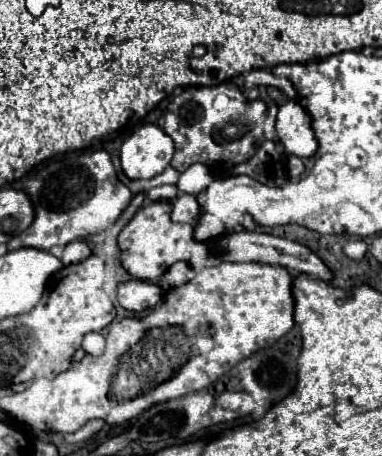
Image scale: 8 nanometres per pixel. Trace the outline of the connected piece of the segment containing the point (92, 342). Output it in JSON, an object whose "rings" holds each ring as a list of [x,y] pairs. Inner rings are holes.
{"rings":[[[88,333],[82,341],[82,349],[88,353],[88,355],[102,355],[104,351],[104,337],[100,333]]]}

